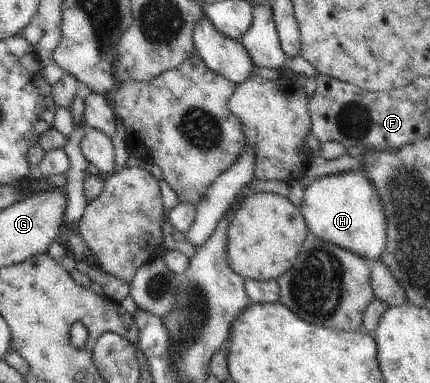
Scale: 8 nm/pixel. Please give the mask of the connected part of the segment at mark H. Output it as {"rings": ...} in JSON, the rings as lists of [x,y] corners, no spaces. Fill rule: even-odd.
{"rings":[[[362,169],[316,179],[305,188],[300,210],[310,233],[372,264],[384,250],[387,226],[380,196],[369,180]]]}

